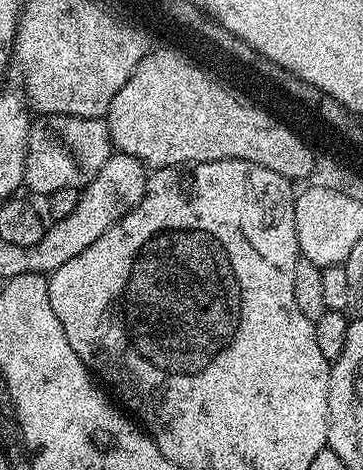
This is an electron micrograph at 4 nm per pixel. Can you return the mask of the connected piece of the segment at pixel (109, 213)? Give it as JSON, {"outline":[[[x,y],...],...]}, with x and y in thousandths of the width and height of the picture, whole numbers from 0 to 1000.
{"outline":[[[314,323],[295,340],[295,349],[284,349],[273,374],[262,374],[262,383],[251,383],[245,394],[223,404],[223,423],[212,428],[212,440],[196,451],[196,460],[174,468],[179,489],[201,498],[201,532],[229,536],[229,528],[262,519],[262,511],[273,511],[284,494],[295,494],[333,470],[350,449],[369,447],[399,413],[402,385],[405,362],[383,338]]]}

